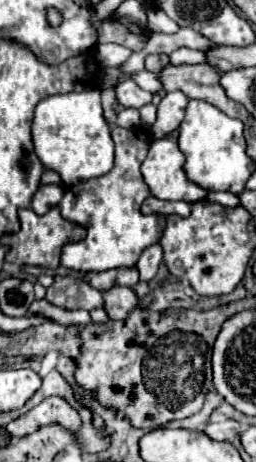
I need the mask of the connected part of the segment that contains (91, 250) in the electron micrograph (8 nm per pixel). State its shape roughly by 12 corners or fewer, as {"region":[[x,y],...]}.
{"region":[[113,127],[115,165],[69,187],[61,215],[87,229],[75,271],[133,267],[163,231],[143,215],[143,127]]}

